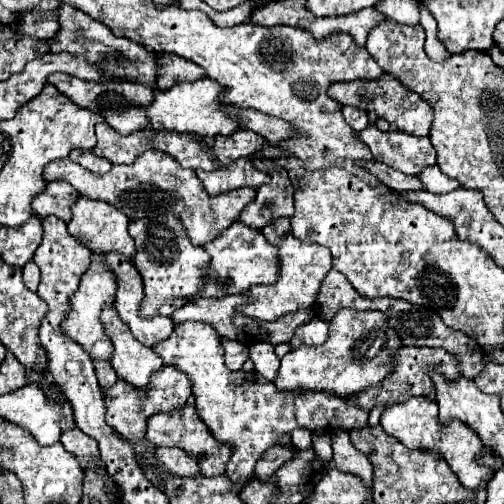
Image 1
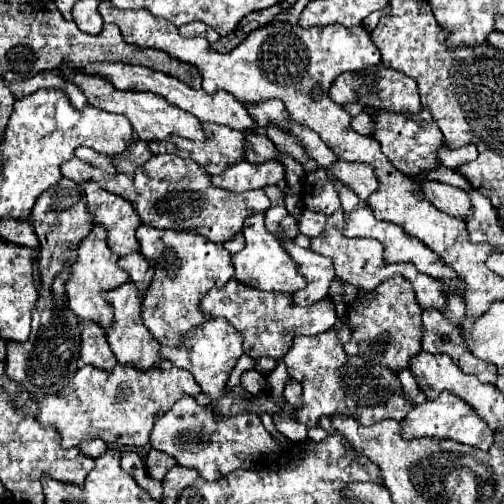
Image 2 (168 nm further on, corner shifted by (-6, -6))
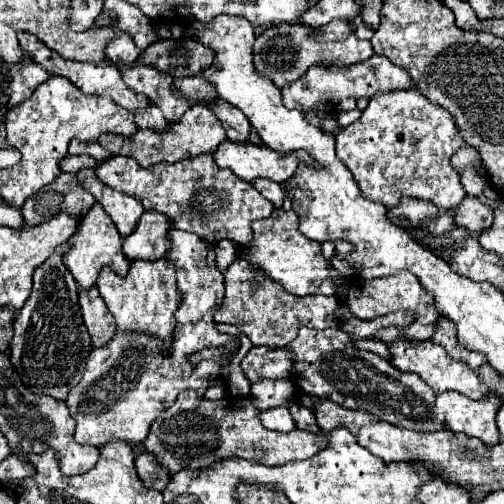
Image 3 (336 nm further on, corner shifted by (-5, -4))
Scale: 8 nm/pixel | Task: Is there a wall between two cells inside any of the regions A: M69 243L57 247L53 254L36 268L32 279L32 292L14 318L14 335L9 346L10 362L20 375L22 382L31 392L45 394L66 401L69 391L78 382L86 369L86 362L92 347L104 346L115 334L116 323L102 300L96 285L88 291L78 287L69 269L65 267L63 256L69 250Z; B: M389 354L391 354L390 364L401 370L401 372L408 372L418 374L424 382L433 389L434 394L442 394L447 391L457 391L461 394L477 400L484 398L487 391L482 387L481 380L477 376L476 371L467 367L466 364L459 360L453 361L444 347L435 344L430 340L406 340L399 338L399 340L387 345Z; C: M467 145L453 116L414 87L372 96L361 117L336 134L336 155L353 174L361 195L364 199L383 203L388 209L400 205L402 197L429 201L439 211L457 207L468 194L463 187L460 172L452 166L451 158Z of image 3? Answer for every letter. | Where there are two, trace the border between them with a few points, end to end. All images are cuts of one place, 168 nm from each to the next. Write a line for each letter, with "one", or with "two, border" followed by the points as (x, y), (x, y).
A: two, border (78, 287), (78, 305), (92, 346)
B: one
C: one

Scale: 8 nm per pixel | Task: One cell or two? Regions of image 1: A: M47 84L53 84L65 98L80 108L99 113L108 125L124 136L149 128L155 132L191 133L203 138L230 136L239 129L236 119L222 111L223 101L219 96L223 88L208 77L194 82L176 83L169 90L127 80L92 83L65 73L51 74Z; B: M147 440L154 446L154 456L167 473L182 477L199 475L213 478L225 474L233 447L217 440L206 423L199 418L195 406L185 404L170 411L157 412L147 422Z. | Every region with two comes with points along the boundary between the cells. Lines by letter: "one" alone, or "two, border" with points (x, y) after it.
A: two, border (153, 87), (151, 101), (144, 109), (144, 115), (149, 127)
B: two, border (156, 447), (172, 446), (181, 448), (196, 463), (201, 474)

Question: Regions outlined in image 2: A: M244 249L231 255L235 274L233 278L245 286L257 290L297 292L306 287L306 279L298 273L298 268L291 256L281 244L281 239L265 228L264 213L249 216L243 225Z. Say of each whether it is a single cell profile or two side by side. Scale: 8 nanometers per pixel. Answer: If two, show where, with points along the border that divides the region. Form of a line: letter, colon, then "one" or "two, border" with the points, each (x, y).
A: one

